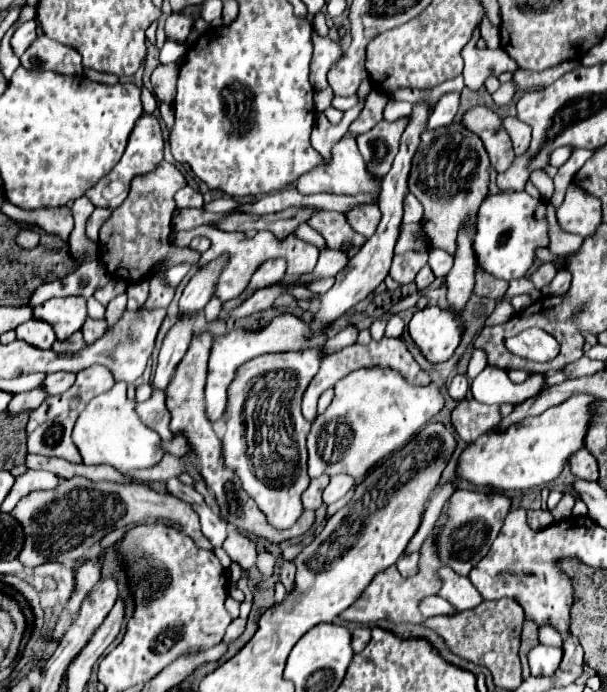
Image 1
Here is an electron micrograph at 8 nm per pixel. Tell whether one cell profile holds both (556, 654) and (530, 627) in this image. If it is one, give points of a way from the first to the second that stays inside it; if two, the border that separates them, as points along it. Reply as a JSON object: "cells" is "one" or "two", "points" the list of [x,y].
{"cells":"two","points":[[531,676],[531,668],[528,663],[528,655],[529,652],[540,643]]}

